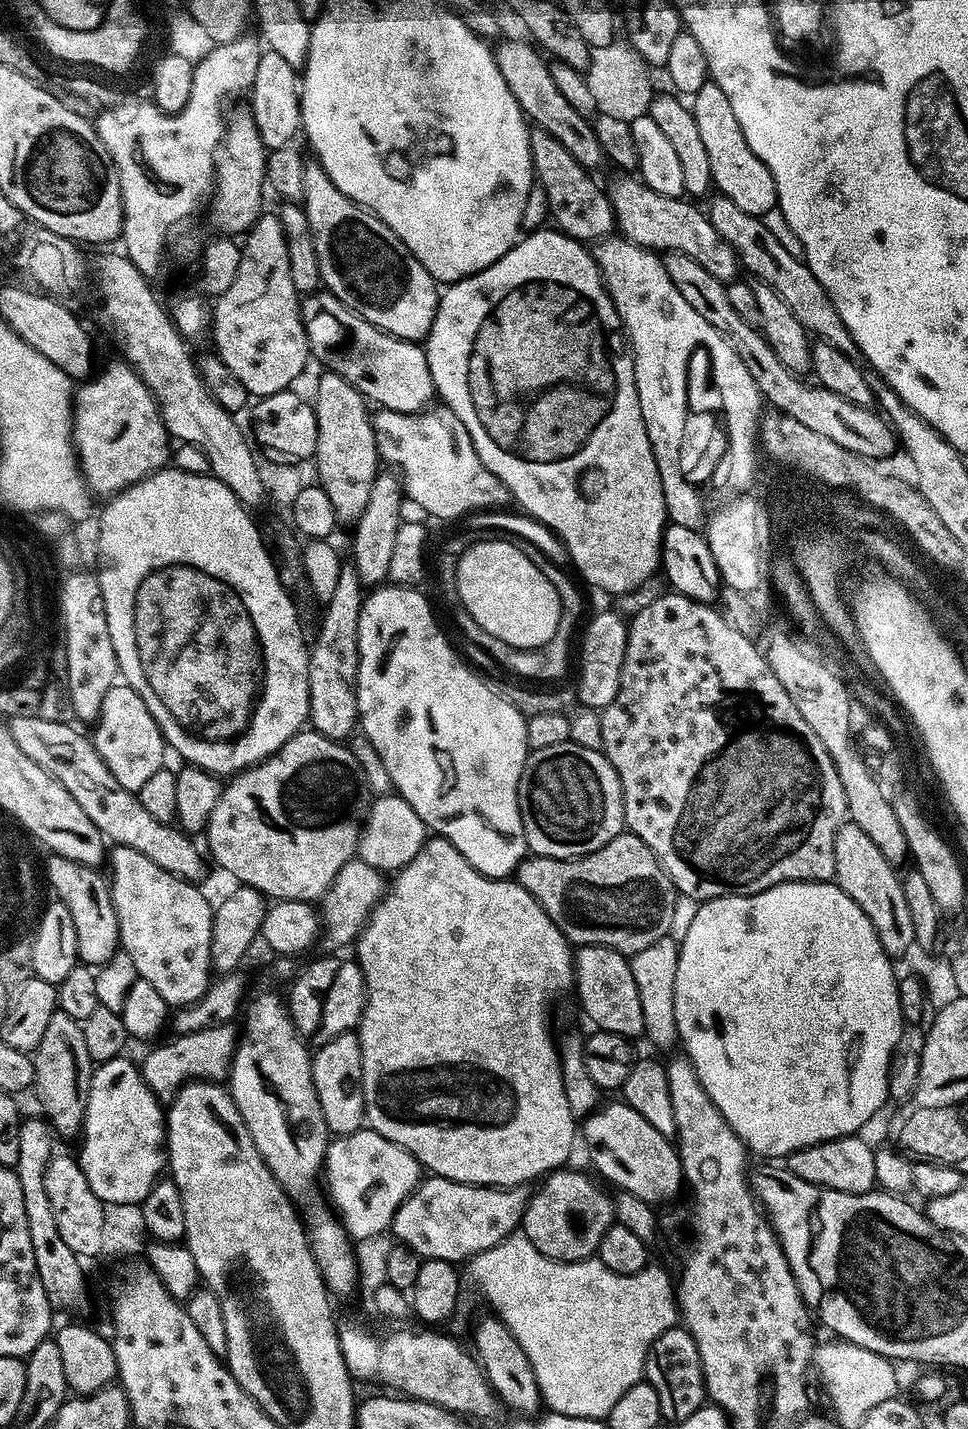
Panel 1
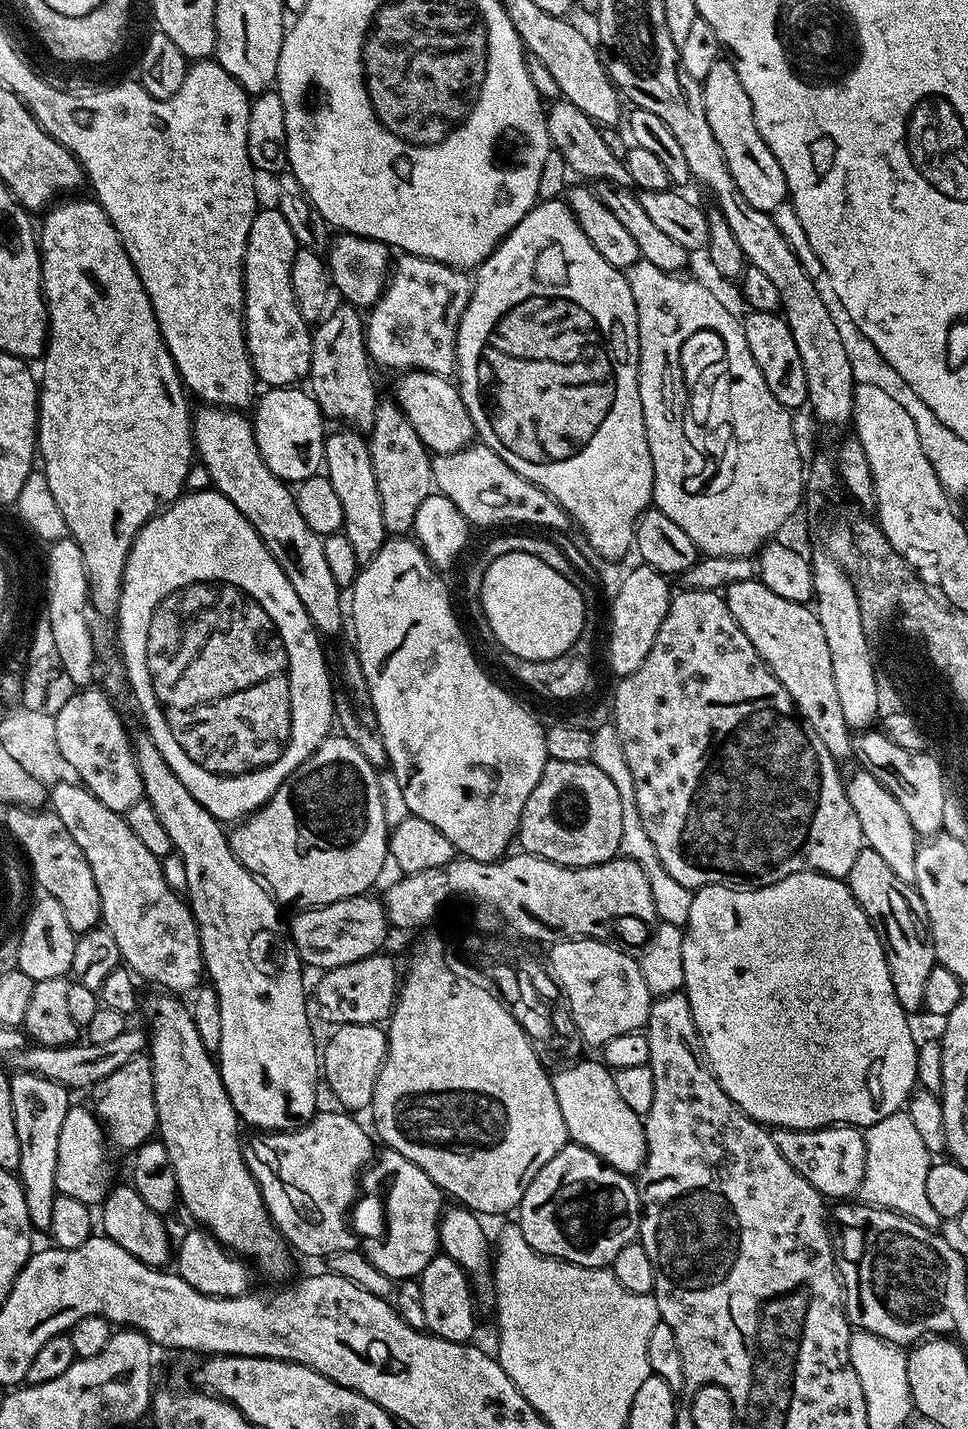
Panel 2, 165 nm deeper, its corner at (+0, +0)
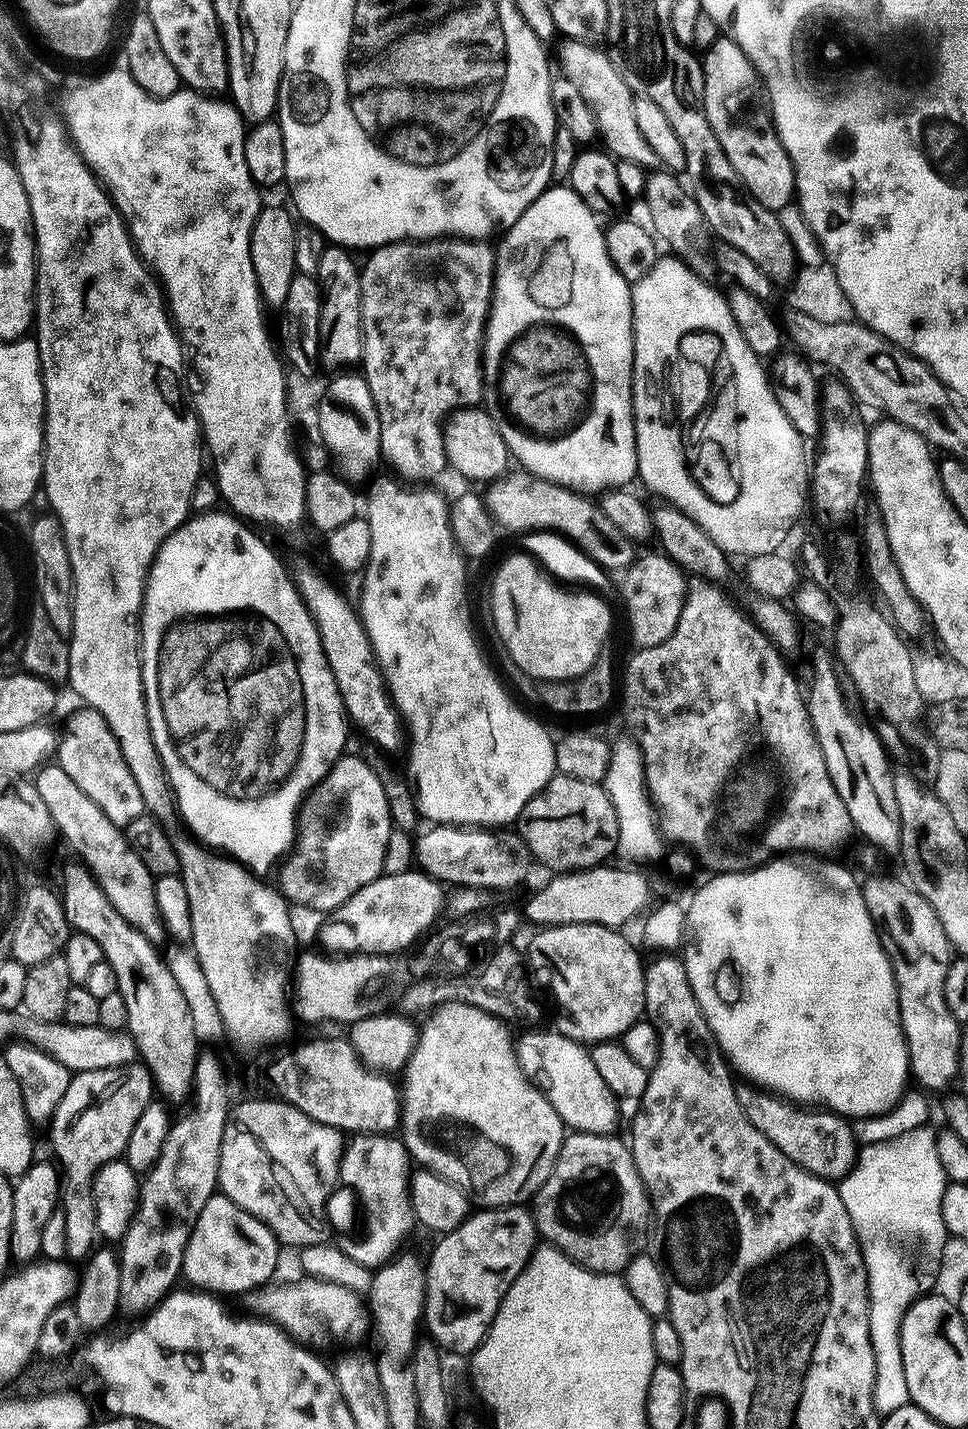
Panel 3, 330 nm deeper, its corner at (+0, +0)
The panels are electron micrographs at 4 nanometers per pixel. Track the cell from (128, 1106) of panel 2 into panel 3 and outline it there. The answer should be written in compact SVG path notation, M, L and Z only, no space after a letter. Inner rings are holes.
M140 1062L123 1064L121 1068L77 1072L66 1086L66 1094L62 1094L62 1102L58 1102L58 1110L51 1118L50 1127L52 1127L52 1148L57 1156L55 1159L62 1169L62 1211L66 1214L66 1253L69 1257L84 1258L93 1251L98 1233L96 1199L92 1196L92 1182L102 1166L106 1166L111 1160L123 1157L130 1142L130 1134L138 1123L138 1117L142 1115L142 1110L146 1110L148 1104L153 1103L152 1092L154 1094L152 1074Z

